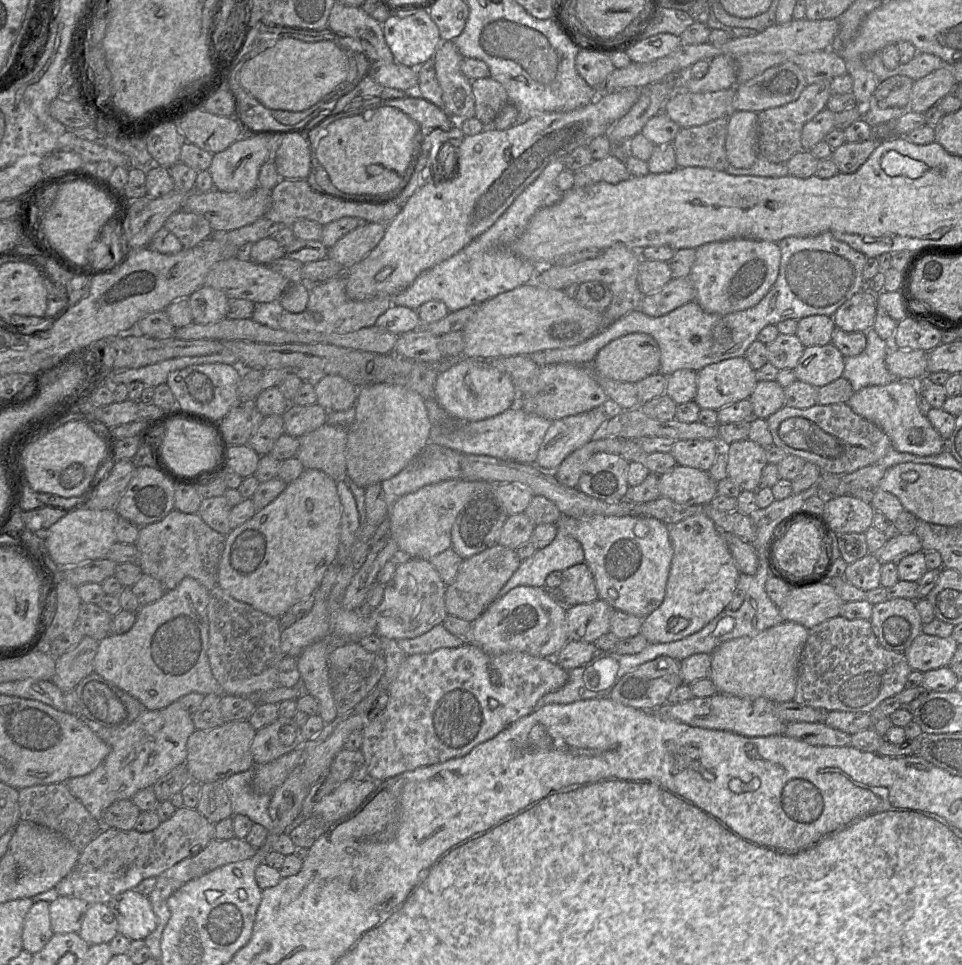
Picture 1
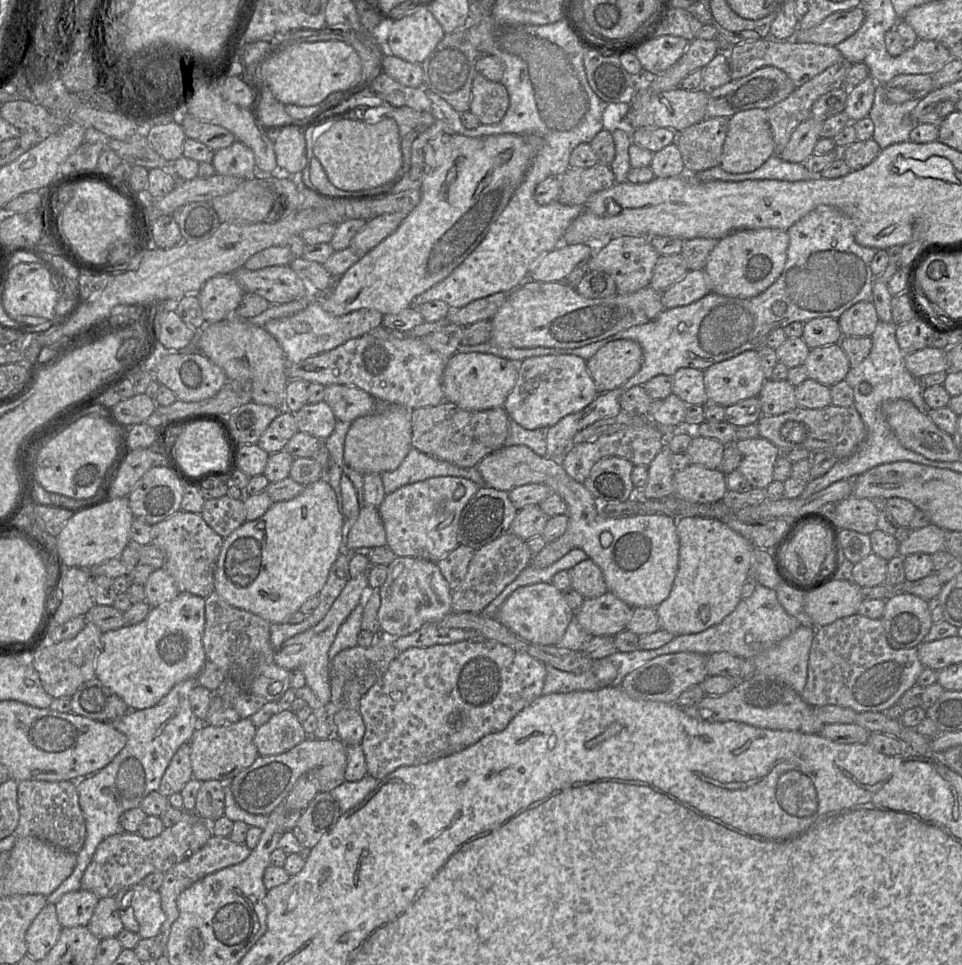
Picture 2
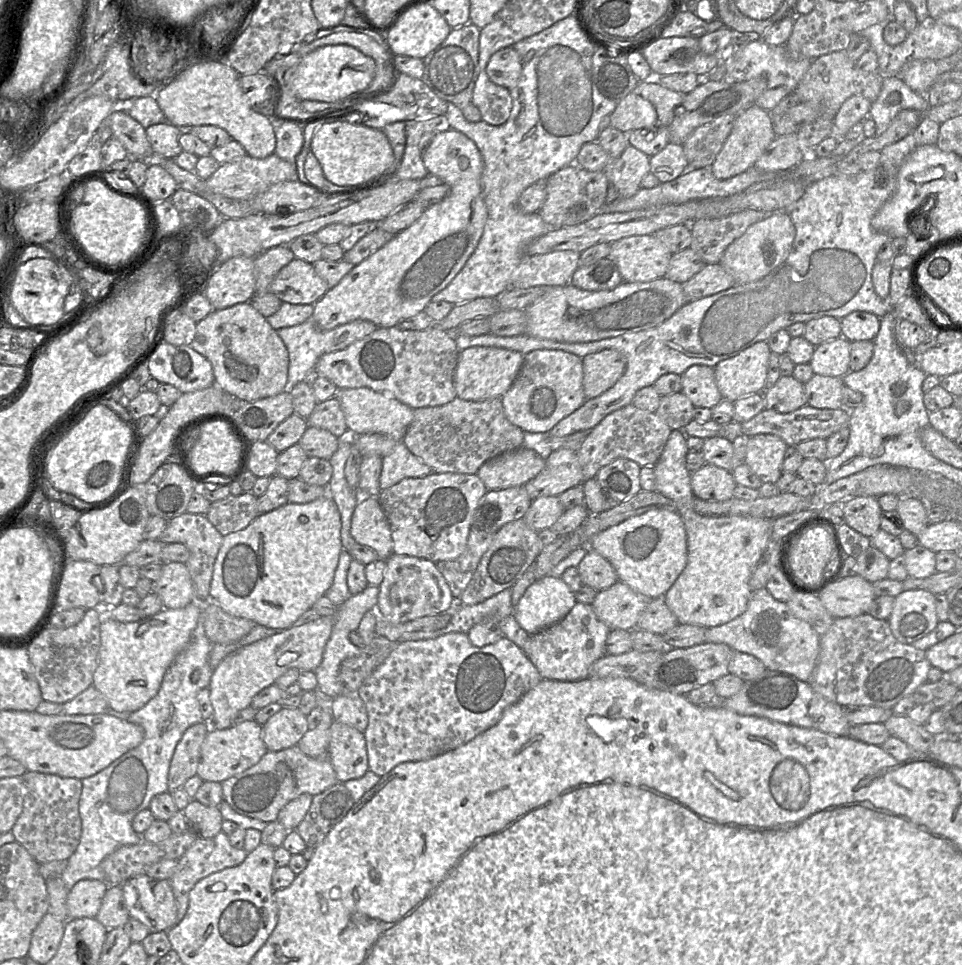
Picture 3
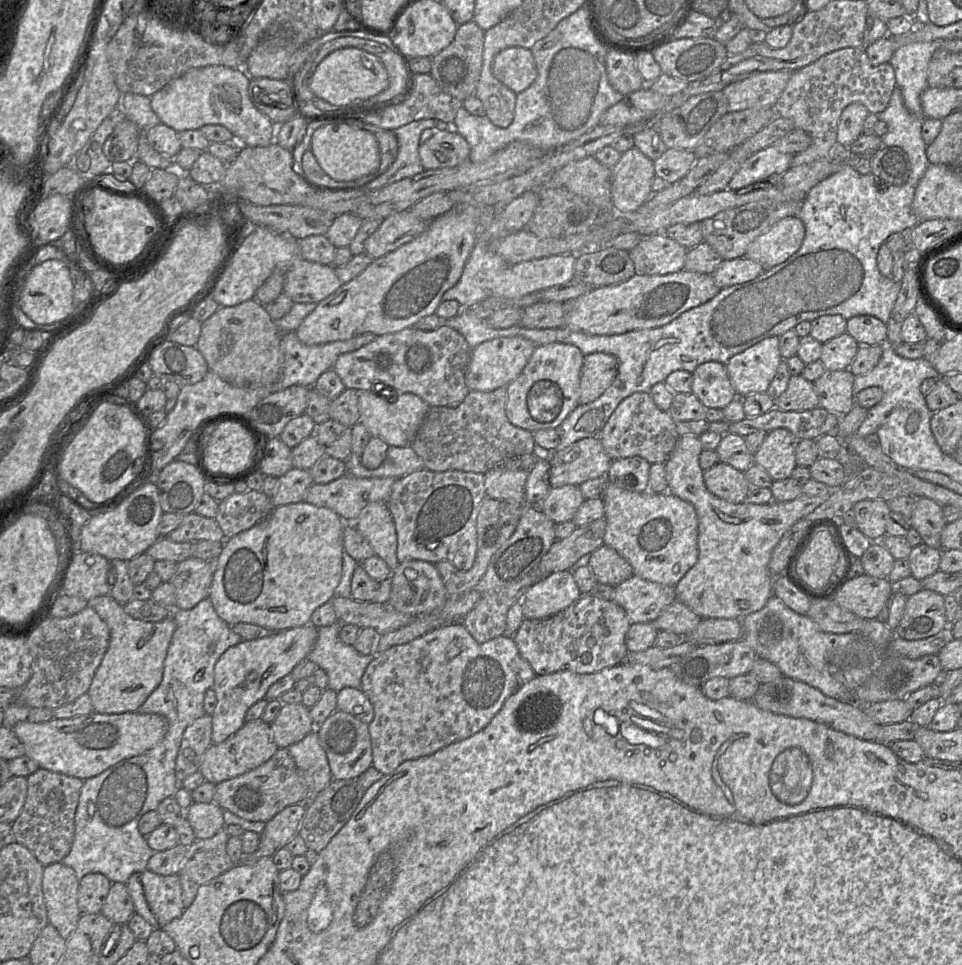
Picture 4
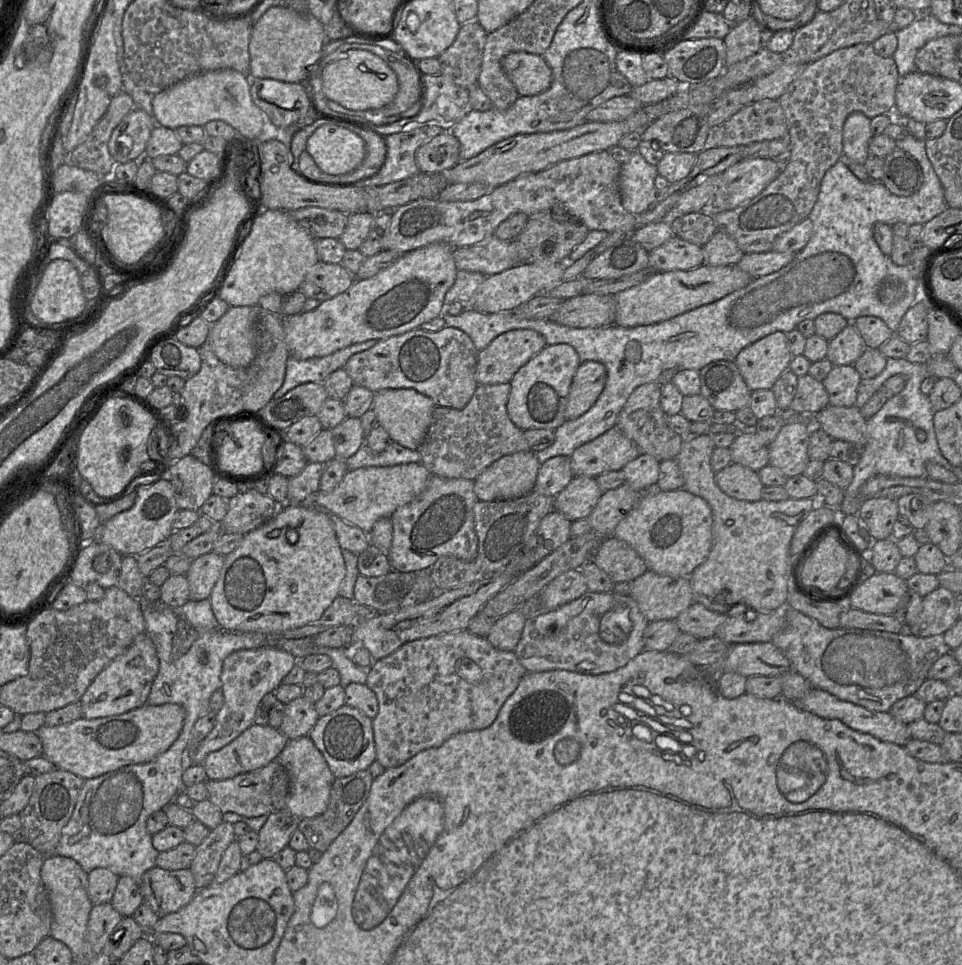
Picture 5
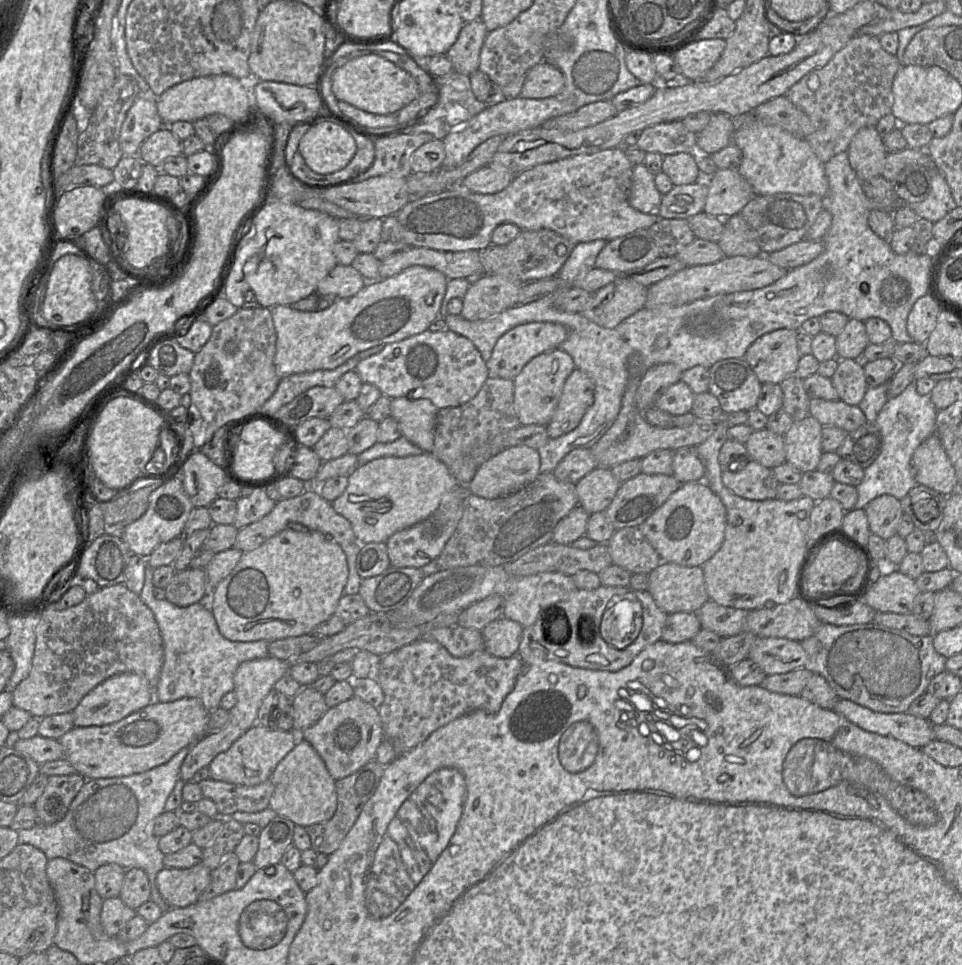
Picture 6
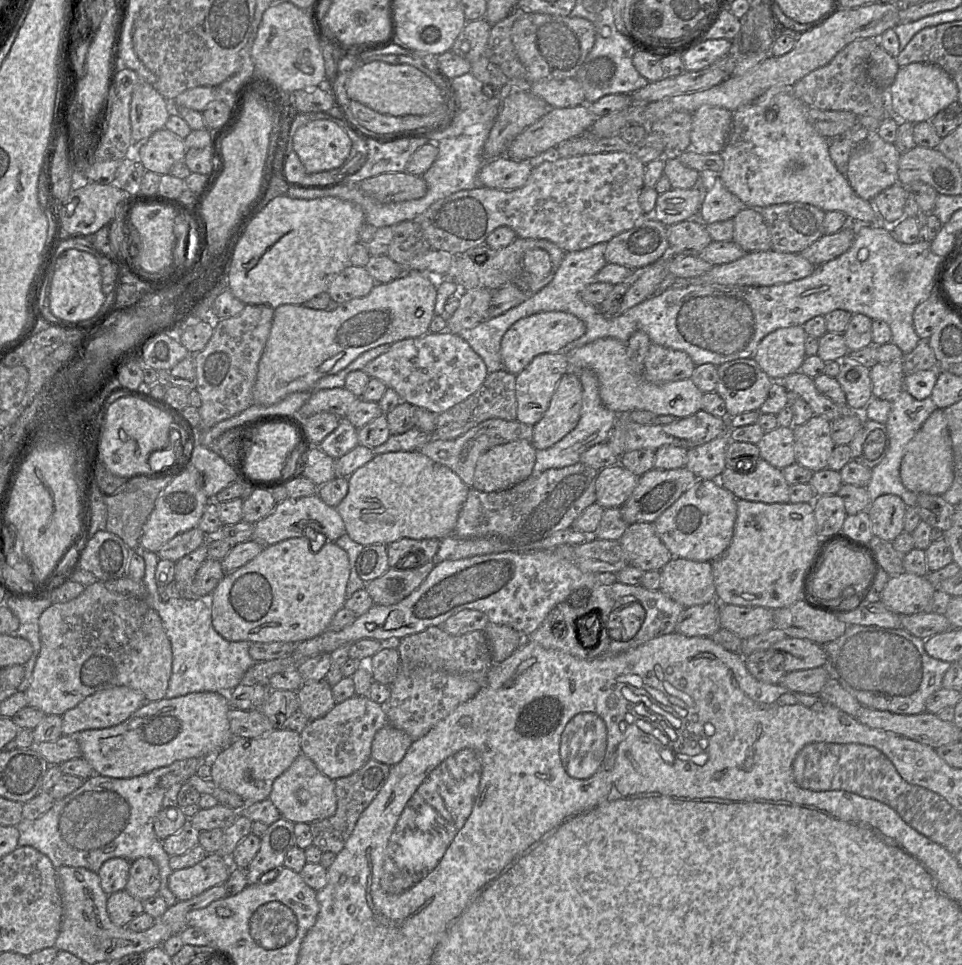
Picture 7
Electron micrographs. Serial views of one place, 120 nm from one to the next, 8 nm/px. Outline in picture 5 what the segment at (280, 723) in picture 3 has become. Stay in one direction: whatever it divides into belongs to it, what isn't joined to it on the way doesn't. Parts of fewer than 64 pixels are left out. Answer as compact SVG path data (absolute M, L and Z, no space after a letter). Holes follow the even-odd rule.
M300 696L285 704L281 731L288 740L308 736L320 717L312 703L304 696Z

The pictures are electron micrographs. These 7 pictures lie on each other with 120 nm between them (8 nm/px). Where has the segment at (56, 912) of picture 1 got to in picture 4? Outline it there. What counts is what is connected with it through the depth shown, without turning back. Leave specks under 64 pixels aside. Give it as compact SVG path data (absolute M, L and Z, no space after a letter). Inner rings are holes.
M101 873L86 874L79 880L78 907L82 914L100 913L112 882Z

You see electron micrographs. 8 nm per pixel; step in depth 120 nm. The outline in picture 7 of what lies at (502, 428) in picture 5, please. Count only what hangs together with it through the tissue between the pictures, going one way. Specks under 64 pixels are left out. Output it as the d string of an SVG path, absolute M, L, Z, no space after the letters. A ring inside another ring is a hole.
M504 369L489 373L475 393L437 416L434 439L453 440L489 419L516 420L515 384L516 375Z

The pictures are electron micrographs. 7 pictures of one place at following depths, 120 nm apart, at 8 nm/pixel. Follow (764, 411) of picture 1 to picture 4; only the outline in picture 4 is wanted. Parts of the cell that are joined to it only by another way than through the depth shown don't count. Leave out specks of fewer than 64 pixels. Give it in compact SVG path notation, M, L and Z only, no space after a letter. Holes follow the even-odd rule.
M801 375L791 376L787 389L775 399L775 407L782 411L806 411L819 406L814 383Z

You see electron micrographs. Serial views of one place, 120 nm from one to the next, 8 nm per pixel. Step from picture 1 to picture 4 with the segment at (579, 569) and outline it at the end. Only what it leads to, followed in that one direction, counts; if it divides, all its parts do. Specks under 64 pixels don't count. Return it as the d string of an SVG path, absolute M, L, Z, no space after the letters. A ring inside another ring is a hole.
M602 545L590 555L588 565L598 584L616 587L634 575L633 568L616 550Z

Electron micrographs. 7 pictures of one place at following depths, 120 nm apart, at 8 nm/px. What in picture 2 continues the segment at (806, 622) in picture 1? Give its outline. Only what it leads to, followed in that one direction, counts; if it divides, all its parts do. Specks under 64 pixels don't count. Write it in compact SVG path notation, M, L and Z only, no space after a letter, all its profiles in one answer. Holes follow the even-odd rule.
M833 580L804 591L804 608L815 627L855 615L863 601L861 588L852 580Z

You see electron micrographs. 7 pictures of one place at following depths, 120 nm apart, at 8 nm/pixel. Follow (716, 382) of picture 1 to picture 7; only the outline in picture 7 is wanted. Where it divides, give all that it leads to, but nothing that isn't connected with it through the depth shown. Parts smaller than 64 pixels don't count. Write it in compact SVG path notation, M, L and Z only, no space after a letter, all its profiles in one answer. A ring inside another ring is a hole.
M803 326L777 329L761 340L753 358L773 381L781 382L786 376L800 370L806 357L805 338L806 332Z

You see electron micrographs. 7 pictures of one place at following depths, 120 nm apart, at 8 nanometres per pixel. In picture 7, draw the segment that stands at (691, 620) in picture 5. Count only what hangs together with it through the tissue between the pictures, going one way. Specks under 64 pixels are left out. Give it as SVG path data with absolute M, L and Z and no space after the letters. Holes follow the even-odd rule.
M724 604L720 607L720 625L746 639L775 627L773 610L761 606Z

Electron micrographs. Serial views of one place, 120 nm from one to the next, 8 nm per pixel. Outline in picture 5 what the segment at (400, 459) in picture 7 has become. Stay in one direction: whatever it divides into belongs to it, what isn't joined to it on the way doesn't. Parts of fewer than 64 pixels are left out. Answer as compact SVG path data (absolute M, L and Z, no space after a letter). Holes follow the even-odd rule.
M422 463L362 467L348 470L331 492L319 491L312 500L316 508L328 514L334 514L369 534L378 519L391 517L396 509L418 496L424 490L430 477L431 473Z

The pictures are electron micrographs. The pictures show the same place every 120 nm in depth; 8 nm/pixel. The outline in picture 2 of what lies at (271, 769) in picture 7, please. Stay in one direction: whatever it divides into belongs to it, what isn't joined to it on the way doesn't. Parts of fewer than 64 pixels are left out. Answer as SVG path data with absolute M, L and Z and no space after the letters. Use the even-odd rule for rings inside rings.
M250 718L240 719L227 726L201 724L190 740L193 778L200 782L217 780L223 786L231 782L241 771L251 766L259 755L254 743L256 731Z

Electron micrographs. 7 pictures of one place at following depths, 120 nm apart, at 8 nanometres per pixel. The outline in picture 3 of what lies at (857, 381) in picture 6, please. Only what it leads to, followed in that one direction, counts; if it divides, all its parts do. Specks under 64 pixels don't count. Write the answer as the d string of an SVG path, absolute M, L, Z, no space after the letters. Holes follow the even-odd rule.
M814 374L814 376L804 384L807 404L819 409L842 408L843 385L843 379L840 377Z

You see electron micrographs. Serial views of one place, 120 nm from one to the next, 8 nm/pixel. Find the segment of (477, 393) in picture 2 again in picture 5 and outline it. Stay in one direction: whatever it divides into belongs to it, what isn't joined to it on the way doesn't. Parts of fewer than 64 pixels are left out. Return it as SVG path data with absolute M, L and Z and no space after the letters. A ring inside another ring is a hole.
M531 329L499 335L478 352L475 372L478 385L510 382L515 373L546 346L545 338Z

